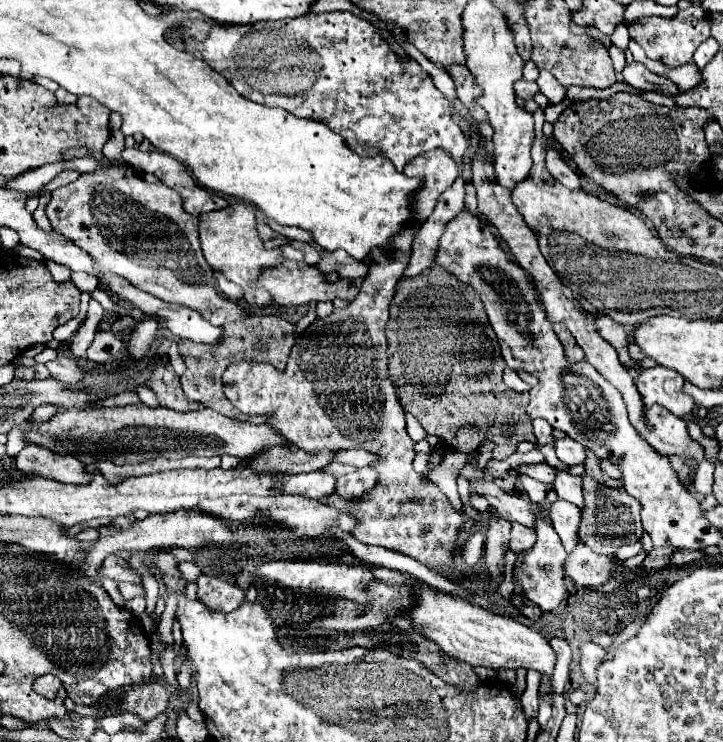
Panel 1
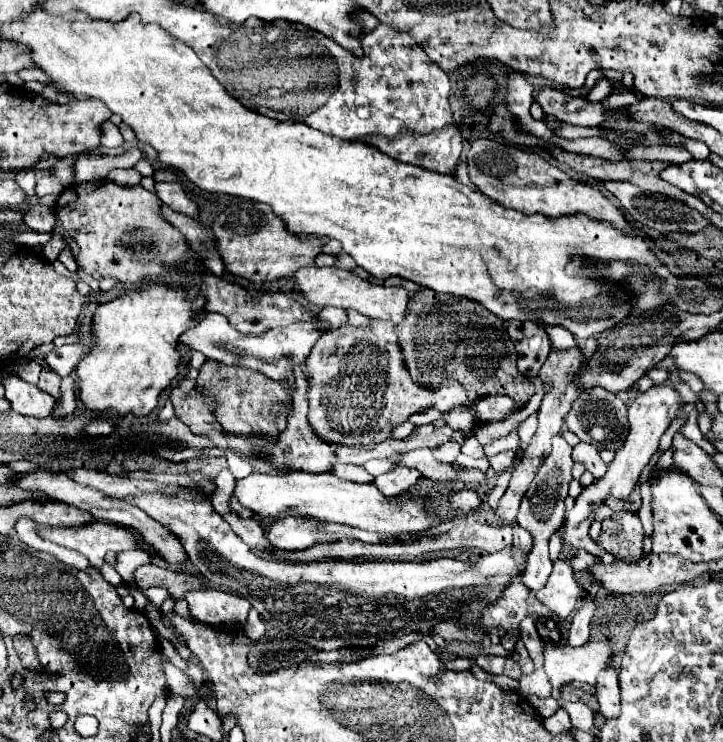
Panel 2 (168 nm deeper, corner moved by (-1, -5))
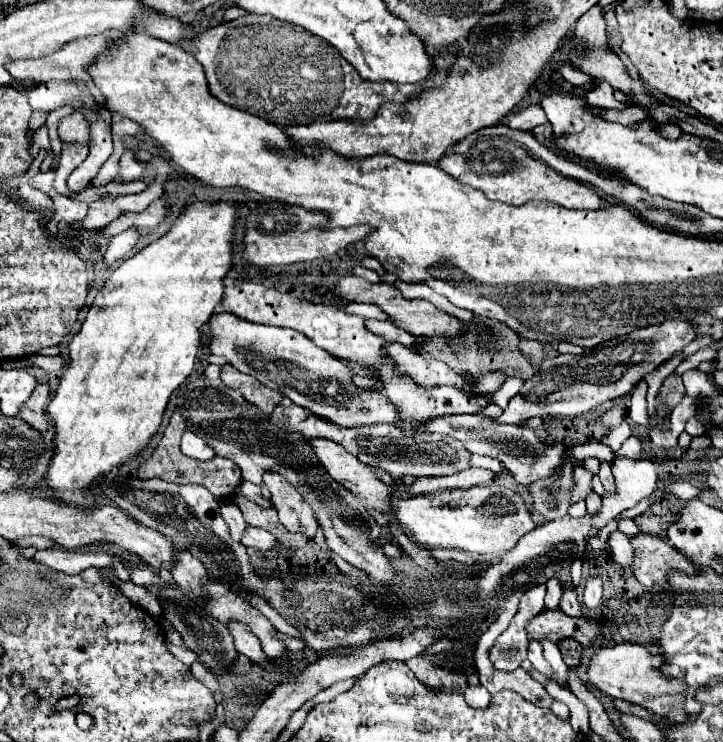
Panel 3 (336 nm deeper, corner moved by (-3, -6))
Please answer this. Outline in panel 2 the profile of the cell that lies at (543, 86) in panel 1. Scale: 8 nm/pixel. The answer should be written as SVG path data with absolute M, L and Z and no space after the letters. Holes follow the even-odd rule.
M602 79L602 81L598 81L598 83L594 85L594 89L592 89L586 97L588 97L588 101L598 103L598 101L602 101L610 91L612 91L612 83L610 83L608 79Z

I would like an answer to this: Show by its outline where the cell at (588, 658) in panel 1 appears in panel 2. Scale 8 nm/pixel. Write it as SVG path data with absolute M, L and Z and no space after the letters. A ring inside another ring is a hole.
M606 669L598 677L598 703L600 703L600 713L610 719L618 717L620 711L620 687L618 687L618 677L614 669Z

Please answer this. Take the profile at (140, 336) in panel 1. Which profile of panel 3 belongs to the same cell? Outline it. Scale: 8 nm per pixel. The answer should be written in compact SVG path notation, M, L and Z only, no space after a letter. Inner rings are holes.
M194 202L166 236L124 260L106 278L80 332L70 340L70 364L62 372L60 386L48 404L48 416L56 426L56 454L46 480L56 498L82 508L92 506L94 492L90 486L114 466L122 466L134 458L158 430L170 394L194 368L200 328L222 300L222 278L230 272L234 214L236 206L228 202Z

